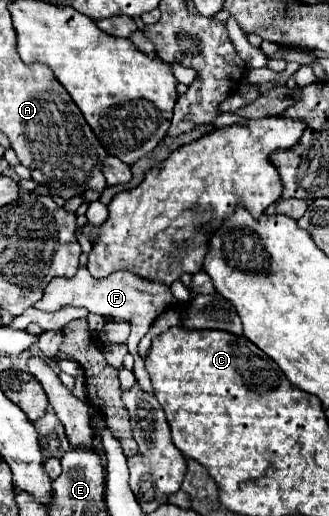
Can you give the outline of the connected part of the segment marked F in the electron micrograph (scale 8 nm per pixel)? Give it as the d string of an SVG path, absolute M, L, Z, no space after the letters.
M80 267L78 273L70 279L54 279L46 287L46 293L42 301L38 301L34 307L40 311L56 311L64 305L74 305L74 307L86 307L90 313L100 315L104 319L114 319L114 321L126 321L132 325L132 335L126 341L128 351L134 358L133 373L141 389L147 393L153 393L153 388L149 375L145 369L144 360L138 355L136 347L140 339L148 333L152 323L168 309L178 309L180 311L180 321L186 317L186 307L188 303L180 303L168 285L160 281L148 281L144 277L138 277L130 271L116 271L106 279L94 279L86 267Z

